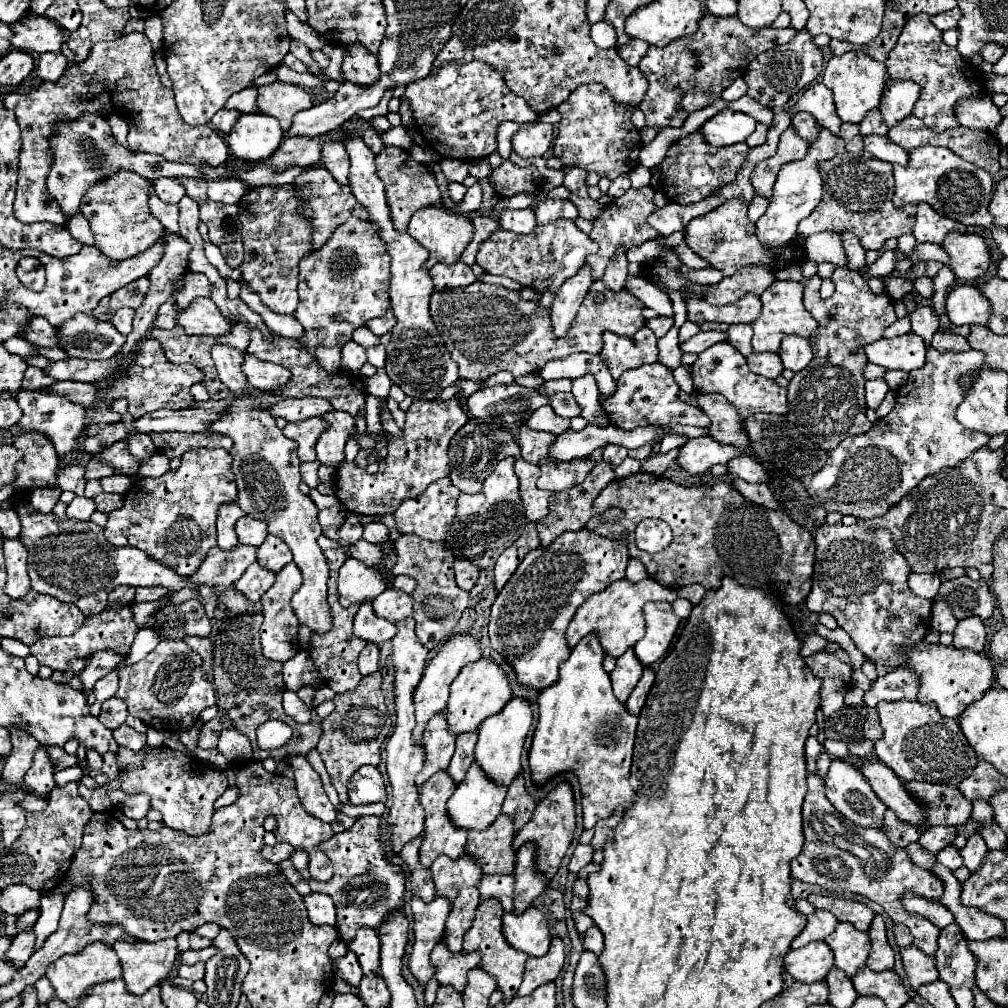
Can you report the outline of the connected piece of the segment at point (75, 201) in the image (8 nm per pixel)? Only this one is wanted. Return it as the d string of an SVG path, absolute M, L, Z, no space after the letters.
M82 114L80 118L74 120L58 120L56 132L52 134L52 138L48 138L48 142L52 150L52 166L46 178L46 188L48 194L58 202L62 212L68 216L68 220L80 212L82 196L98 180L104 180L120 170L130 170L148 180L158 180L164 176L196 178L192 176L194 170L188 170L188 164L168 162L162 156L154 156L154 154L130 152L128 148L118 144L118 140L112 136L110 124L100 114Z

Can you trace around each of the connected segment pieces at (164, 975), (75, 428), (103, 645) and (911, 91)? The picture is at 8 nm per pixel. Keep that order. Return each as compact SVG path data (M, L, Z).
M176 940L160 942L116 942L114 950L122 964L122 978L130 994L142 996L152 986L168 980L178 962Z
M22 388L16 394L16 400L18 400L18 406L22 408L22 418L16 424L20 434L42 432L54 444L58 456L66 456L76 450L78 440L84 434L84 416L86 416L84 406L76 406L74 402L68 402L68 398L64 398L62 394L52 394L52 390L24 390Z
M112 606L106 608L98 616L88 616L84 626L76 630L72 636L56 636L56 638L38 638L30 650L38 658L40 664L52 668L52 670L62 670L66 672L72 660L76 658L86 658L98 650L112 650L116 654L128 654L132 640L136 638L136 622L132 622L132 610L130 606Z
M888 80L886 90L882 94L882 104L880 104L880 112L882 112L886 126L892 128L898 122L902 122L904 118L908 118L912 114L912 108L918 96L920 96L918 84L908 82L908 80L906 82Z

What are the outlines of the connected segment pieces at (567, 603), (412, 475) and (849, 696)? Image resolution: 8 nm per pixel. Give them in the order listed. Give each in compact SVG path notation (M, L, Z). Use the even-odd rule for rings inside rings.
M586 528L564 532L552 544L528 552L494 600L488 624L492 648L514 666L522 684L544 690L558 680L560 662L572 652L566 642L566 628L572 616L588 596L624 578L628 558L624 540L600 538Z
M454 396L446 402L428 402L414 400L406 412L406 424L402 428L404 436L388 440L388 456L386 456L386 472L384 474L368 474L360 470L356 462L342 462L336 474L336 496L340 504L356 514L392 514L398 504L406 498L416 498L422 494L432 482L450 474L448 466L448 444L452 436L468 422L460 400Z
M850 686L850 690L846 692L844 704L854 704L854 706L862 706L864 704L864 690L860 690L858 686Z

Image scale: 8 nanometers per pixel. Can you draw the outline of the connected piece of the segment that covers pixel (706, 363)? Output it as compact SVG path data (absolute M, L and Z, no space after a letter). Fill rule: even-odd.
M726 342L714 344L708 350L698 354L698 360L692 364L692 378L694 388L698 392L720 392L728 398L730 404L736 406L742 418L748 418L756 412L772 412L772 414L786 414L786 388L780 388L774 380L764 376L756 376L750 372L746 358Z

